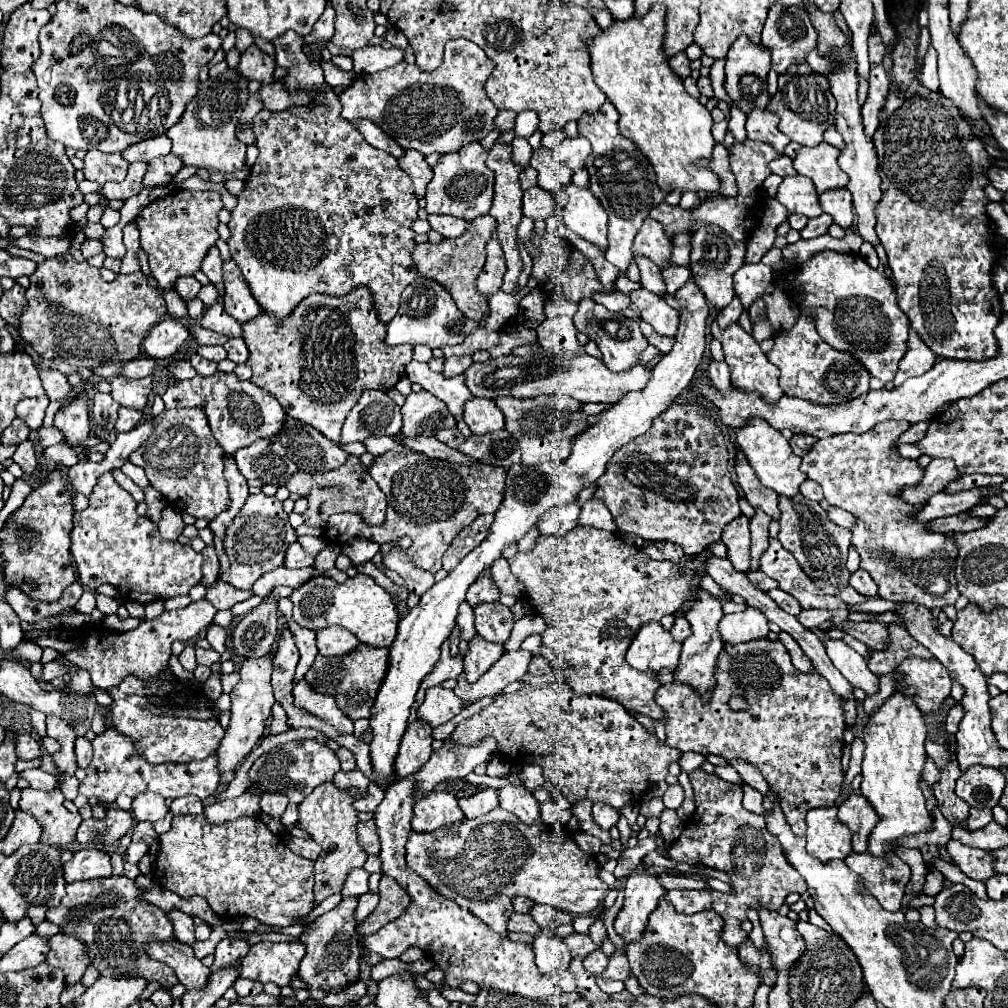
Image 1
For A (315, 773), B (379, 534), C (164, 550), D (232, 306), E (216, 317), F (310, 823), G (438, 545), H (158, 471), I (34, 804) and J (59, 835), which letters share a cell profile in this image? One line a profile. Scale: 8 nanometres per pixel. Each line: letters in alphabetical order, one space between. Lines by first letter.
A
B G
C
D
E
F
H
I J

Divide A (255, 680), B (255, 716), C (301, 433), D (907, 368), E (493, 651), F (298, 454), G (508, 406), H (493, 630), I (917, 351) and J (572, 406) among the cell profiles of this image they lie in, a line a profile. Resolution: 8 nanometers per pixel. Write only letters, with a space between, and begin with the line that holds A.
A B
C F
D I
E
G J
H

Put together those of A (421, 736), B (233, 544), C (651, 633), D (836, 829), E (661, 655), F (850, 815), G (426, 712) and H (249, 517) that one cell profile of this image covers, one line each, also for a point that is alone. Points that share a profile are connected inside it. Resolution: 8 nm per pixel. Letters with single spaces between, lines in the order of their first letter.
A
B H
C E
D
F
G

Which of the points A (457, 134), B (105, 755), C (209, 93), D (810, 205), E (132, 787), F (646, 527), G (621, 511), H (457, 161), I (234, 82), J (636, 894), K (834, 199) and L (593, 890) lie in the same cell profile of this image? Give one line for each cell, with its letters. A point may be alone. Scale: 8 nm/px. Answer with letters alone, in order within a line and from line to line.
A
B E
C I
D
F G
H
J
K
L

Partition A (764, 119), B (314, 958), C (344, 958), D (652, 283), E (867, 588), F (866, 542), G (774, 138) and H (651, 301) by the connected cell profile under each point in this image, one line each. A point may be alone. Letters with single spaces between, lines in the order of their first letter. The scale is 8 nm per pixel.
A G
B C
D
E
F
H

